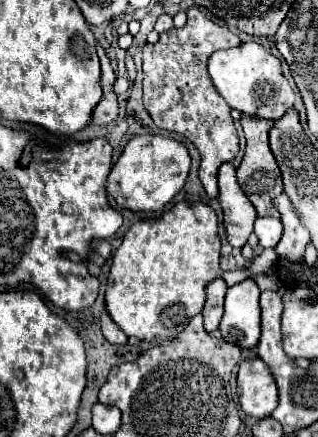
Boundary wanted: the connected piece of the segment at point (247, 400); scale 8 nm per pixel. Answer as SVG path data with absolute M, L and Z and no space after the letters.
M259 357L245 359L239 365L237 385L239 385L241 409L245 411L245 415L263 419L269 417L277 407L275 379L269 367L265 367L265 363Z

